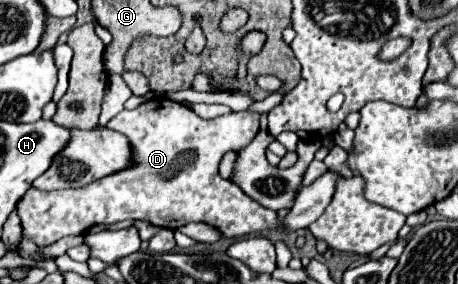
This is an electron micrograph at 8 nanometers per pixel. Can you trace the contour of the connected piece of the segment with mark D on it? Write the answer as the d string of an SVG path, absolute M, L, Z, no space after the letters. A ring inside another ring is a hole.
M151 98L135 110L119 112L109 124L111 130L125 134L133 146L135 164L123 172L101 178L83 188L41 192L29 188L19 200L23 234L37 246L47 246L69 234L85 234L95 222L145 220L153 226L177 230L189 222L205 222L221 232L223 238L241 238L257 232L277 230L279 234L297 232L317 220L331 202L337 172L327 172L311 186L303 188L285 218L243 196L239 188L223 180L217 172L219 160L229 150L245 148L259 132L260 115L251 111L231 112L215 120L199 118L185 104L169 98Z

